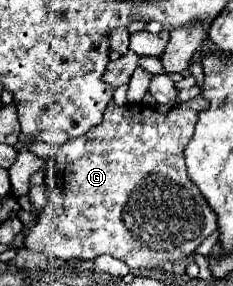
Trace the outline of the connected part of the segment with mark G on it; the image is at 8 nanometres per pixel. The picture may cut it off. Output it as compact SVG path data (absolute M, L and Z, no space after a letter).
M201 94L189 102L173 106L165 114L147 104L117 106L111 100L105 108L101 124L91 128L81 138L69 140L57 150L57 172L53 180L47 180L49 200L39 216L39 222L29 230L25 246L61 260L93 260L99 254L111 254L129 268L139 270L189 256L207 236L217 230L217 216L213 210L209 210L203 194L187 176L183 156L183 150L193 136L197 114L207 106L209 102Z

